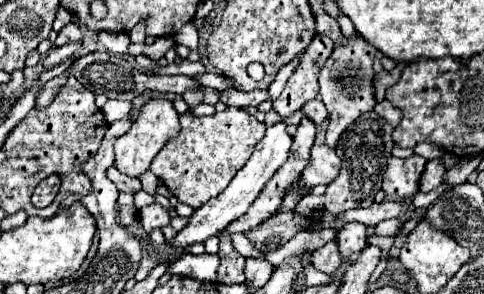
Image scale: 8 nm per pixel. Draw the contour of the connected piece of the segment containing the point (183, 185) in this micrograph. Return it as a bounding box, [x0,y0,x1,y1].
[152,107,266,209]

